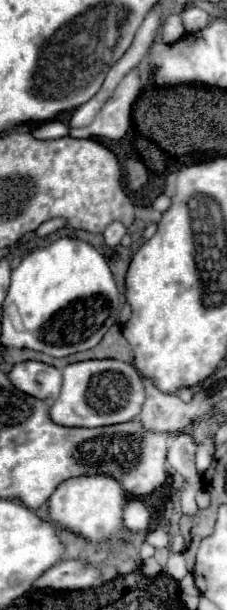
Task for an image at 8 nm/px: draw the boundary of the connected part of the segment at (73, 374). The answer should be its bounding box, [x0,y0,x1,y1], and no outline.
[50,359,144,427]

